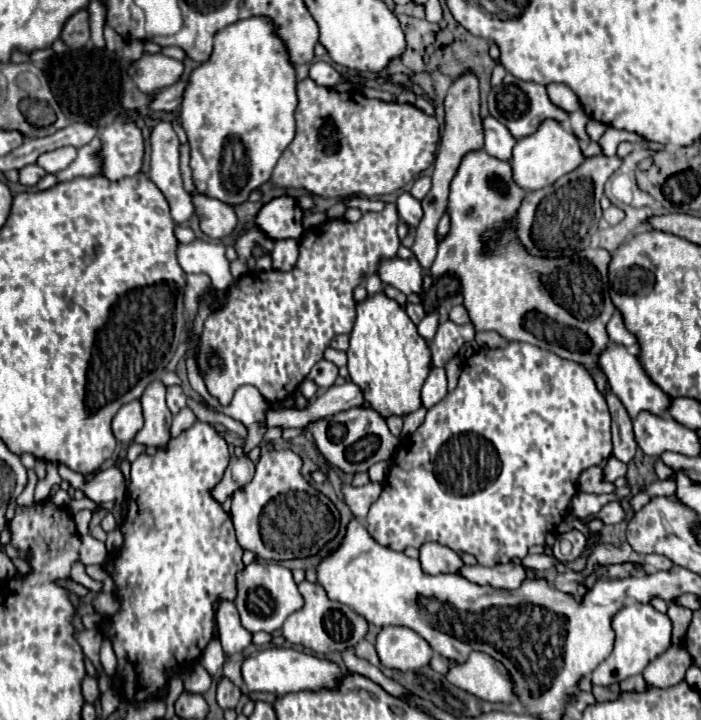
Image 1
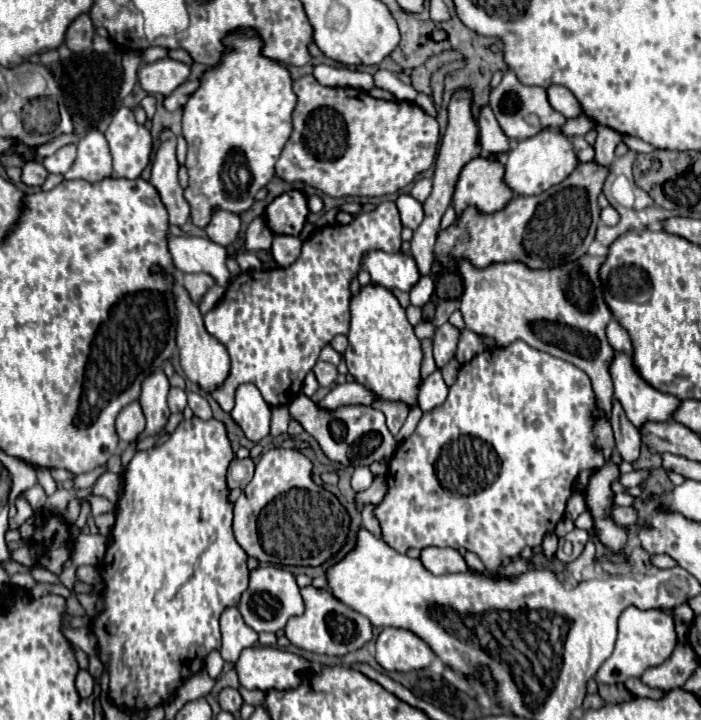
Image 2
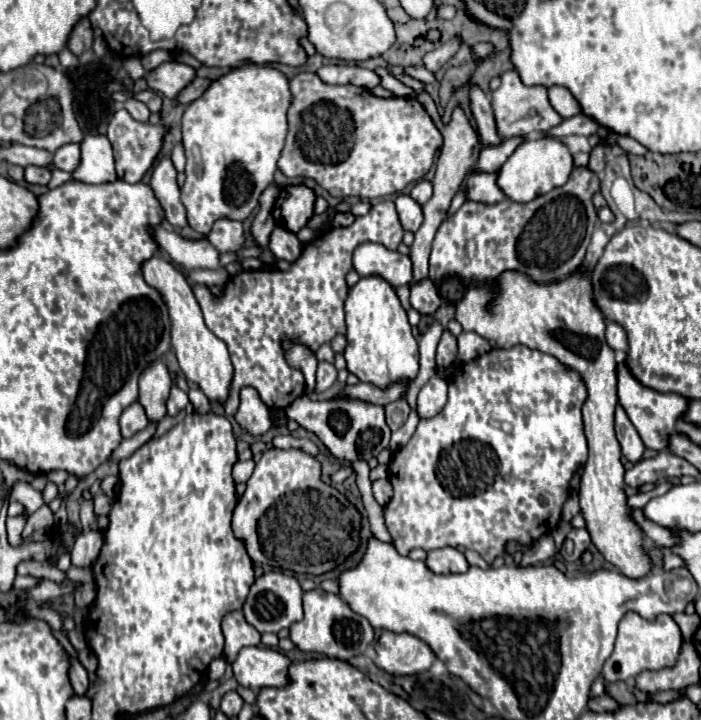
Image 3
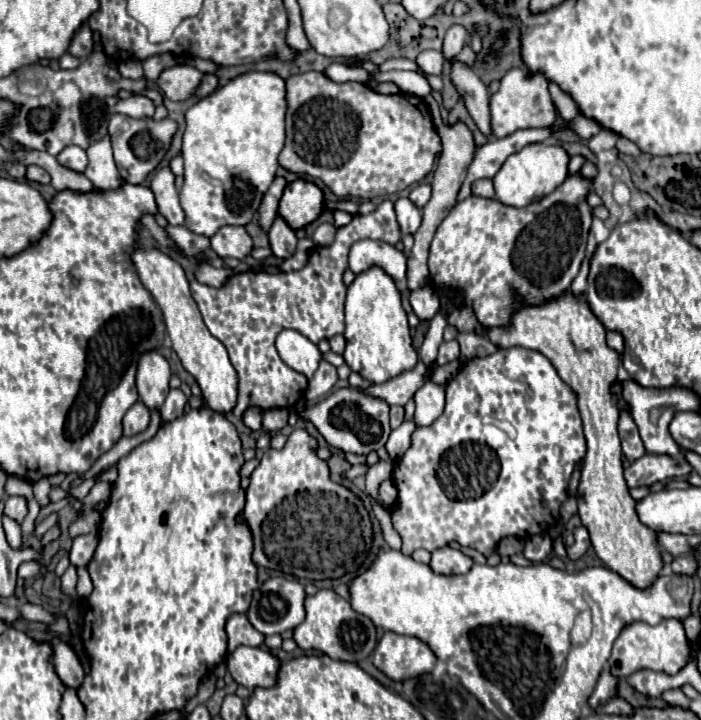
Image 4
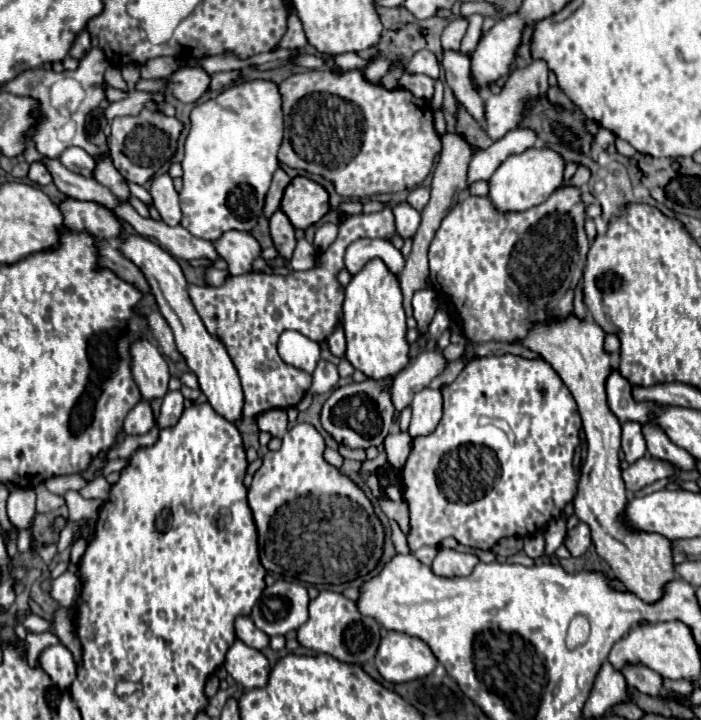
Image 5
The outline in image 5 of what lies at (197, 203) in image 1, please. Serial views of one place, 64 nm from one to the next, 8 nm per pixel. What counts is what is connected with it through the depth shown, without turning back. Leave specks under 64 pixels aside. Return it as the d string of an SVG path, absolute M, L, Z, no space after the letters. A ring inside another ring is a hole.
M230 230L222 234L222 238L216 240L214 246L218 254L228 262L228 272L232 276L252 272L254 260L260 258L262 254L258 240L252 234L238 232L238 230Z

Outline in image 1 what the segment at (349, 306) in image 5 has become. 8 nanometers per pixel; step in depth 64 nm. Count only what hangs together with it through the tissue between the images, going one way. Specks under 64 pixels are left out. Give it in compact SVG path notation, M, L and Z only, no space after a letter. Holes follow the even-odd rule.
M378 292L356 302L356 320L346 354L352 382L362 388L366 402L384 418L390 414L406 416L422 406L420 388L430 372L432 358L426 340L396 300Z

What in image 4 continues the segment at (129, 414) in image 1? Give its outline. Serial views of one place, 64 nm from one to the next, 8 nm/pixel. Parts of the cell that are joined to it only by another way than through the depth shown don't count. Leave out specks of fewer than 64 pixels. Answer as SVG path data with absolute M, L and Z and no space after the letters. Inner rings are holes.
M136 402L124 416L124 436L134 436L146 430L150 424L150 410L142 404Z

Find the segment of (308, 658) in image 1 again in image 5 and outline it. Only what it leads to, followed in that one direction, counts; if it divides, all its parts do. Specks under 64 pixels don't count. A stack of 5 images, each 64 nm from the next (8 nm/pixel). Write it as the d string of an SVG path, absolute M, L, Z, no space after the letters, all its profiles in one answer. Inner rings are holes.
M236 640L230 646L224 666L226 666L228 674L238 684L242 684L246 690L266 686L268 676L270 676L270 664L268 664L266 656L262 652L258 652L256 648L246 646L240 640Z

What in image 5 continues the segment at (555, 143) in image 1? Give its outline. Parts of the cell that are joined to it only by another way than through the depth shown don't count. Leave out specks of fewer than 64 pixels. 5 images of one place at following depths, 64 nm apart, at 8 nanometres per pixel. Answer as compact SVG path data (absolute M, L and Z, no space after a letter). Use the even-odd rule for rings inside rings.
M542 148L542 150L526 150L522 154L508 156L492 174L488 180L488 198L492 206L498 212L526 212L528 208L534 208L536 204L542 204L560 184L562 184L562 172L564 172L564 160L554 150Z

